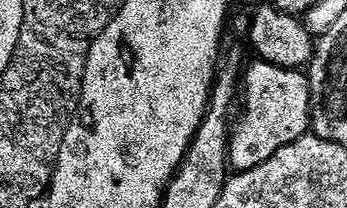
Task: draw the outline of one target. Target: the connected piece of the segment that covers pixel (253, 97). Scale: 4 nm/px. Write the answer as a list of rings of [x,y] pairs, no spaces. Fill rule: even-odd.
[[[253,61],[247,63],[242,74],[242,109],[228,137],[228,165],[236,172],[266,164],[278,148],[294,144],[294,140],[309,133],[312,125],[311,81],[295,69]]]

